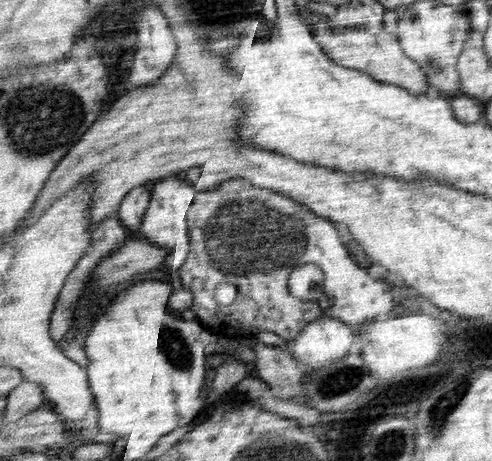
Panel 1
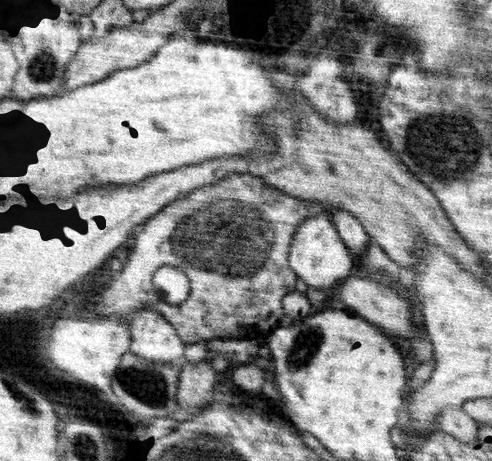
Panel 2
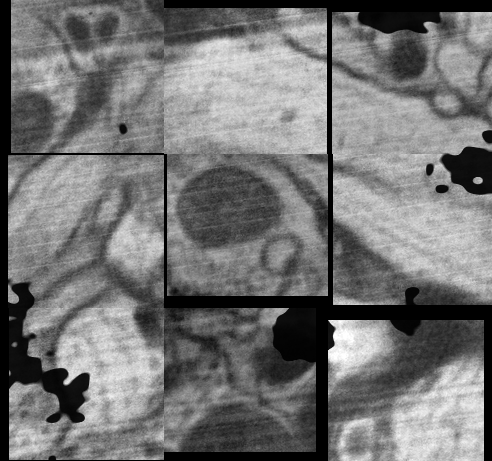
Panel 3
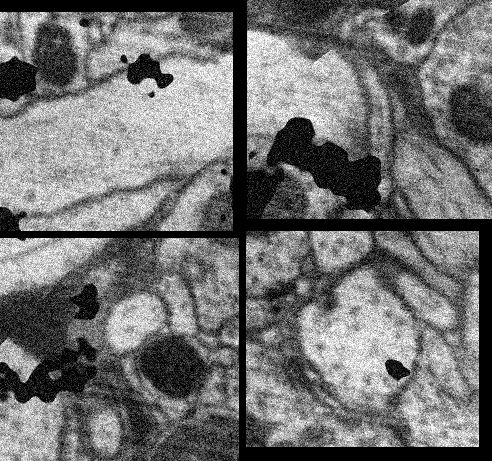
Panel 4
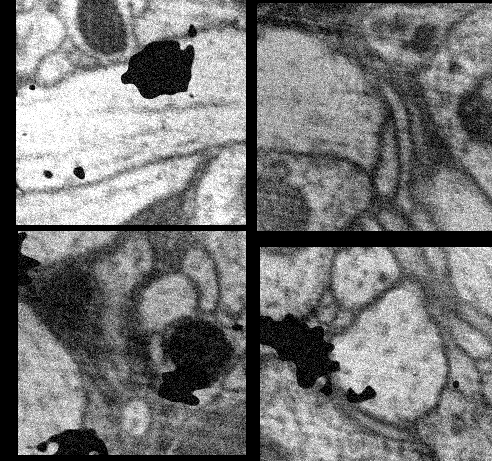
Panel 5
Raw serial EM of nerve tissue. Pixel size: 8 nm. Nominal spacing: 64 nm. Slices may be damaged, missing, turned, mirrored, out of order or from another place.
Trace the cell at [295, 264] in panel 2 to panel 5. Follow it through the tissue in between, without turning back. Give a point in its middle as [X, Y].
[361, 271]

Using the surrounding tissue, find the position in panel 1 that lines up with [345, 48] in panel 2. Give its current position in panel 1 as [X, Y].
[141, 17]

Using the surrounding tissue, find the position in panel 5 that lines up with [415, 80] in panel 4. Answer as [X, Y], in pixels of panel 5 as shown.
[421, 89]

